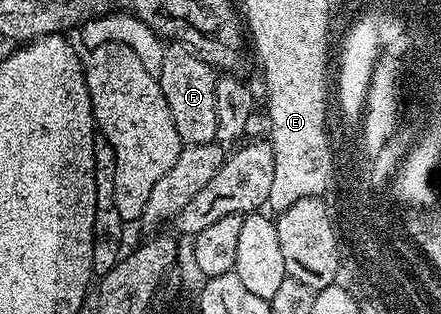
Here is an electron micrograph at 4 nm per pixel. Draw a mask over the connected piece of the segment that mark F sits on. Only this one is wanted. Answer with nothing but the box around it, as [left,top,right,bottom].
[156,44,217,145]

